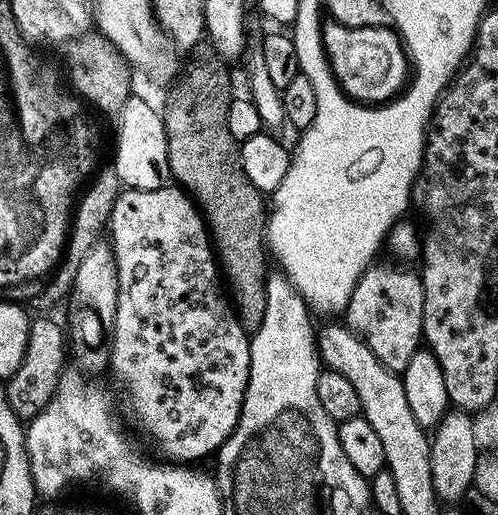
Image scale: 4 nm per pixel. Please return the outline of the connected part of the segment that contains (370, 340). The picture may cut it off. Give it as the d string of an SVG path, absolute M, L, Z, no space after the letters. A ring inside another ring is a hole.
M372 264L361 276L353 287L353 295L347 304L345 321L360 340L371 349L372 353L386 367L402 366L416 352L415 337L417 338L423 331L423 282L418 276L406 273L403 269L398 269L395 265Z

